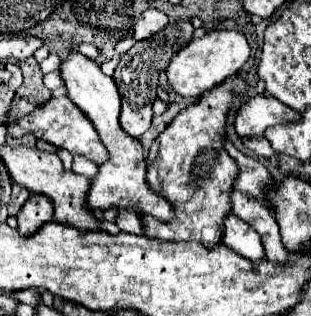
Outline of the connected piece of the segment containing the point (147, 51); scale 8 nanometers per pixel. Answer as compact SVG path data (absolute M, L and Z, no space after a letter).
M176 20L168 24L162 32L152 36L150 40L140 40L136 42L130 52L126 52L120 58L120 64L114 70L114 82L122 98L122 112L120 112L120 124L124 132L128 132L132 138L140 138L152 124L152 104L156 100L156 84L158 84L158 74L168 66L170 58L186 46L194 36L194 28L190 20Z

